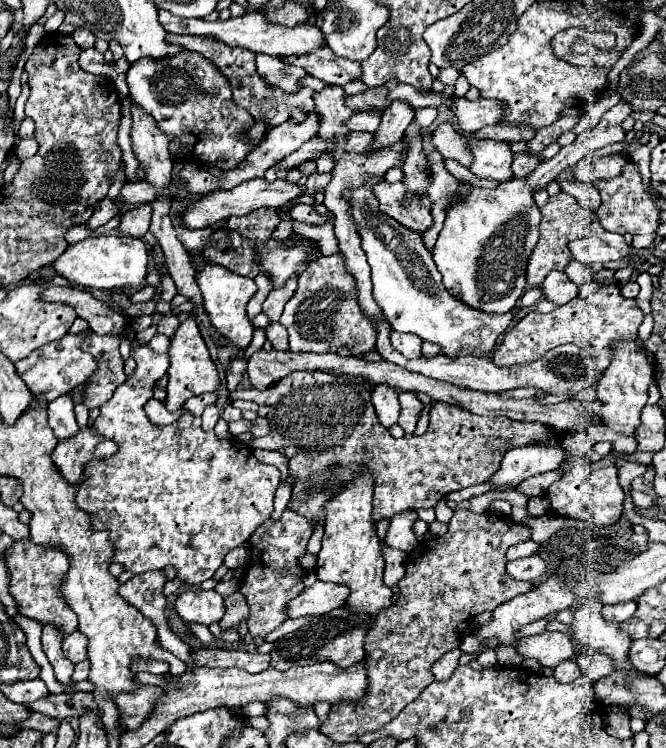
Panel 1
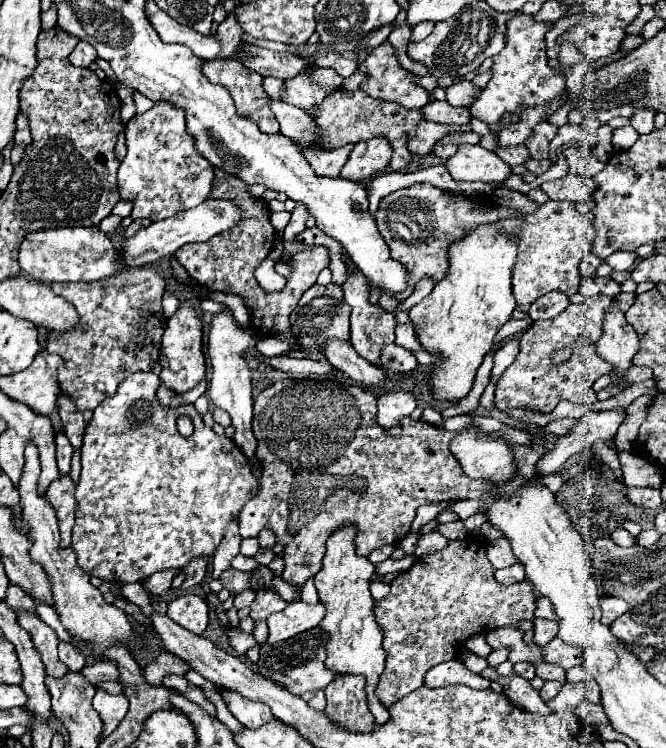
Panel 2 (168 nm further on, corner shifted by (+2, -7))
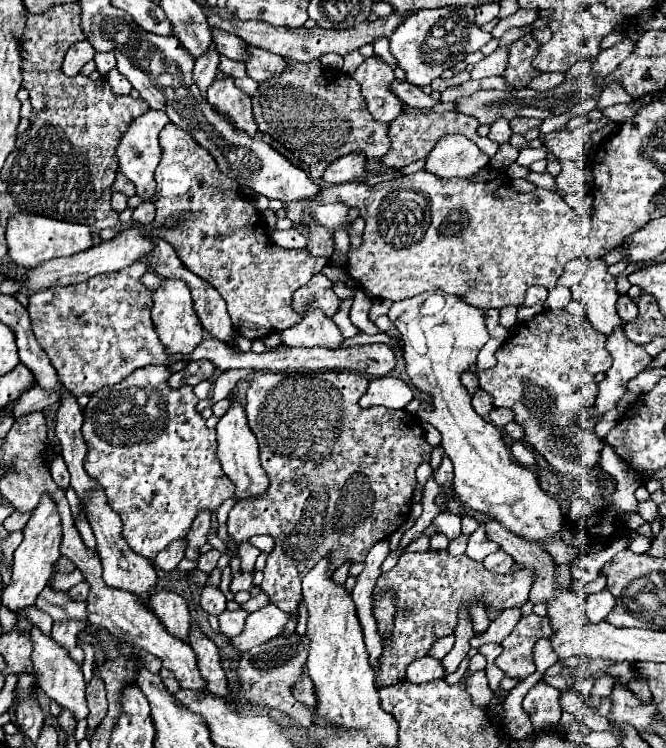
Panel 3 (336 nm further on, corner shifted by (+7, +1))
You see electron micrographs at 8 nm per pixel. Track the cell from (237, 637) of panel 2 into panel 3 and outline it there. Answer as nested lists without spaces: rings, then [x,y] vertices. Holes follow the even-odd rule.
[[[207,585],[201,593],[201,607],[211,615],[219,615],[225,609],[225,595],[221,593],[221,589],[215,585]]]

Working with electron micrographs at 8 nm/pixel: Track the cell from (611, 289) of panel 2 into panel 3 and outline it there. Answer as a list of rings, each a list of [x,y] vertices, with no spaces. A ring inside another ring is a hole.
[[[589,259],[587,273],[581,281],[585,287],[581,295],[581,303],[587,309],[587,317],[591,325],[603,333],[609,335],[613,327],[621,325],[623,321],[617,315],[615,303],[617,303],[617,291],[615,291],[615,277],[609,275],[607,265],[603,259]]]

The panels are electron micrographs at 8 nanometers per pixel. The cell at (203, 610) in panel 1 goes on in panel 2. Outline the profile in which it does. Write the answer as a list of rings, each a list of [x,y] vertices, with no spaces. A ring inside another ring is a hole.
[[[184,595],[170,601],[166,615],[196,635],[202,635],[210,621],[208,603],[198,595]]]

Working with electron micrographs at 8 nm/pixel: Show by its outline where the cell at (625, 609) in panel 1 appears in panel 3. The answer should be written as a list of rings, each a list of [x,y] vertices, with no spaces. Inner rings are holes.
[[[607,589],[593,593],[593,595],[587,595],[585,597],[585,617],[587,617],[587,621],[589,623],[603,621],[609,615],[609,611],[613,609],[613,603],[615,603],[615,599]]]

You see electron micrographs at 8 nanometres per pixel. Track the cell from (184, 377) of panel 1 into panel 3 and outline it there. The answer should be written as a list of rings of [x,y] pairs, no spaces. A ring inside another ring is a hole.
[[[163,279],[161,285],[153,291],[153,309],[151,309],[151,319],[155,323],[157,335],[165,349],[171,353],[191,353],[203,339],[203,327],[197,319],[197,313],[193,309],[191,293],[187,283],[177,281],[177,279]]]

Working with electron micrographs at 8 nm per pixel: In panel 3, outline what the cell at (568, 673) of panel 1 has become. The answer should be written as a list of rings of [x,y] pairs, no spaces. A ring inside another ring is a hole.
[[[539,681],[523,699],[523,709],[529,715],[535,731],[553,729],[561,717],[559,691],[545,681]]]

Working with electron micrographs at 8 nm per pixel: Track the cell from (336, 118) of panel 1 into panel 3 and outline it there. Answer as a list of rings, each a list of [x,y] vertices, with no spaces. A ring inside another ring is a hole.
[[[247,45],[247,53],[249,57],[245,59],[245,67],[247,67],[245,71],[247,71],[247,77],[255,81],[265,81],[273,75],[281,75],[281,71],[285,69],[285,59],[265,49]]]

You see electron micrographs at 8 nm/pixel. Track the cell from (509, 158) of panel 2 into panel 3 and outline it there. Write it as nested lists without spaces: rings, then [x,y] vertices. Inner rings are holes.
[[[499,119],[491,125],[491,131],[487,135],[491,141],[495,143],[507,143],[509,137],[511,137],[511,127],[509,127],[509,121],[507,119]]]

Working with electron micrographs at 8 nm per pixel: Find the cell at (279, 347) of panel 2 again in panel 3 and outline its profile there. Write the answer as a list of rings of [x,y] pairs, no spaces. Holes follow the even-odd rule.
[[[309,309],[303,315],[303,321],[289,331],[281,333],[287,347],[327,347],[337,349],[343,341],[339,327],[317,309]]]

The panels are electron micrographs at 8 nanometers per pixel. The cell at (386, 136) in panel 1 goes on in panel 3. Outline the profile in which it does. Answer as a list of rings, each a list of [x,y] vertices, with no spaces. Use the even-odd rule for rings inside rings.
[[[345,155],[337,161],[333,161],[323,175],[325,183],[339,185],[349,183],[353,179],[359,179],[365,173],[365,157],[363,155]]]

